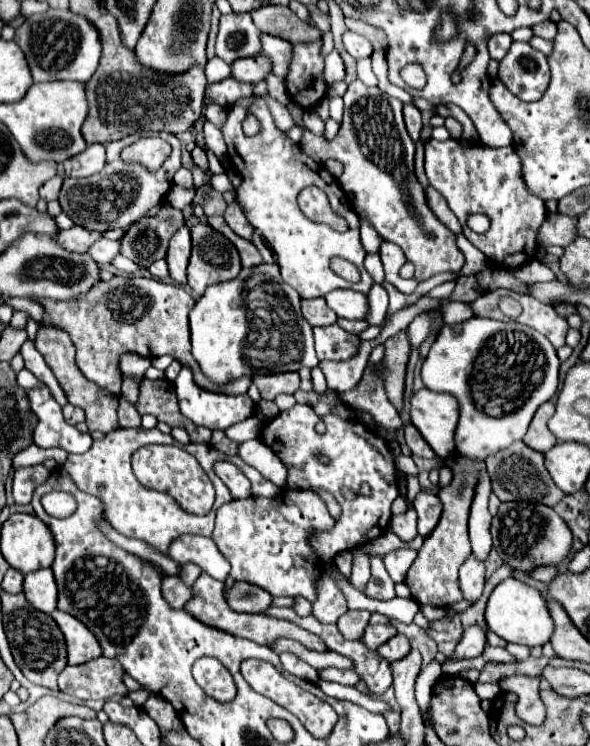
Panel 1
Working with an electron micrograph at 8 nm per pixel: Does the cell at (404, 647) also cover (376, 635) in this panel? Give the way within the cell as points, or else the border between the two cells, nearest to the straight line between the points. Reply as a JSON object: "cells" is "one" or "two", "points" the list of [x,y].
{"cells":"two","points":[[377,650],[380,646],[382,646],[382,644],[388,642],[390,638],[396,636],[397,633]]}

